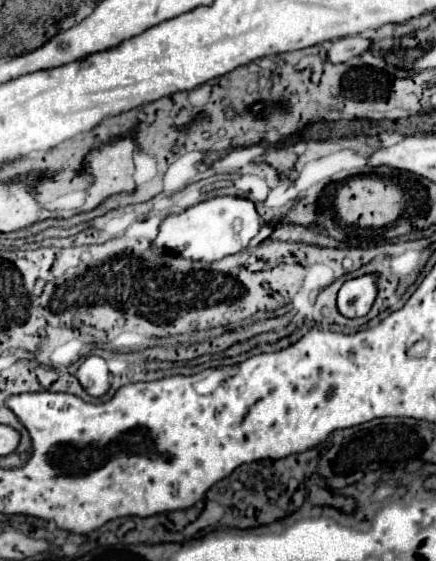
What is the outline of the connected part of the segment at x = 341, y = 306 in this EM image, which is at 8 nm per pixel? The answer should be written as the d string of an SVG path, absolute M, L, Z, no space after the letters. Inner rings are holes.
M362 275L346 281L338 291L338 311L344 317L364 317L376 299L374 275Z

